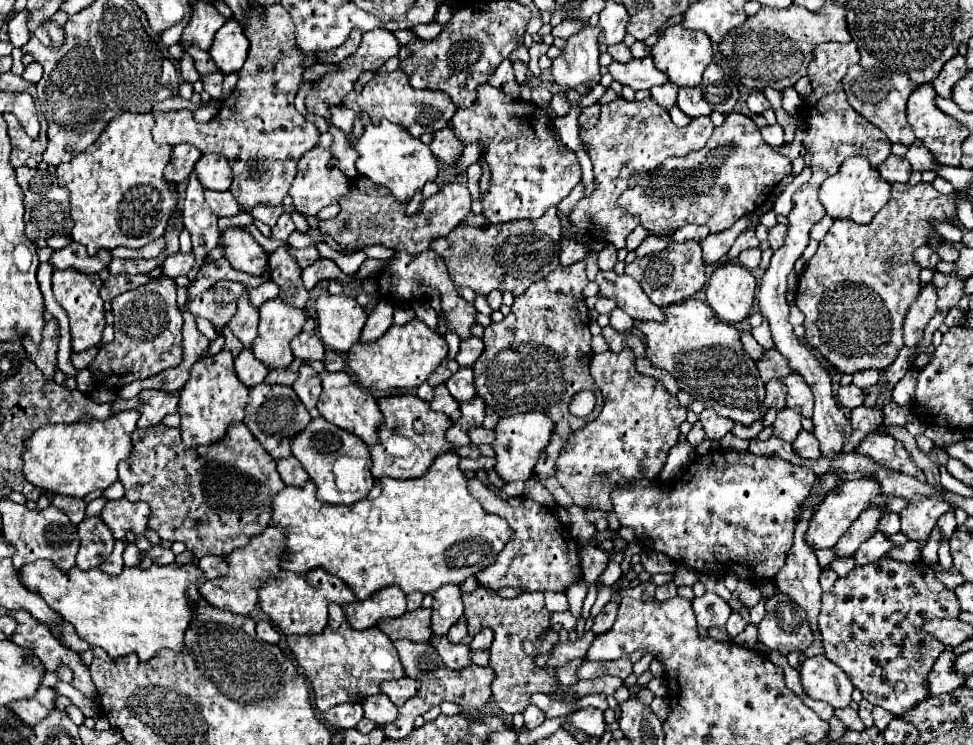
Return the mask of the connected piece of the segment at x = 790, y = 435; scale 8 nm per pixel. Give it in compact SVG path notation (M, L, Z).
M783 408L773 422L773 436L785 442L793 442L793 438L797 438L799 432L801 432L801 414L791 408Z

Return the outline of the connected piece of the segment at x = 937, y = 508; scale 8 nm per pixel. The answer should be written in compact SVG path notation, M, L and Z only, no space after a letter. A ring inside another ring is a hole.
M911 498L909 506L899 514L901 532L915 542L925 542L933 524L941 514L953 510L949 503L937 498Z

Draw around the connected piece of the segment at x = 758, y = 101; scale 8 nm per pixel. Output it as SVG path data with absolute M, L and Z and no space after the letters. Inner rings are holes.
M751 92L749 98L747 98L747 108L753 112L753 114L763 114L765 110L771 108L769 100L765 98L763 92Z

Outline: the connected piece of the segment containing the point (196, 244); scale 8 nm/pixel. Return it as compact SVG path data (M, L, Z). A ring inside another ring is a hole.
M195 172L189 178L189 186L185 190L185 200L181 204L181 214L183 214L183 224L185 230L191 234L192 251L197 258L191 271L188 274L192 282L196 279L198 271L203 265L203 259L211 248L217 246L219 238L219 226L217 226L217 216L213 210L207 206L203 200L203 188L197 184Z

